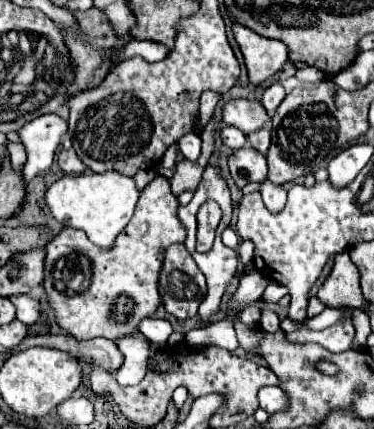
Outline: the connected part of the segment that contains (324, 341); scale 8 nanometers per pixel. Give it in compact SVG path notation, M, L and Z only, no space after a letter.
M349 314L343 322L337 322L335 326L329 326L321 332L309 332L309 330L293 332L293 342L297 342L297 344L319 342L323 348L327 348L329 352L335 352L335 354L349 350L353 346L353 338L355 338L355 328L351 324Z

